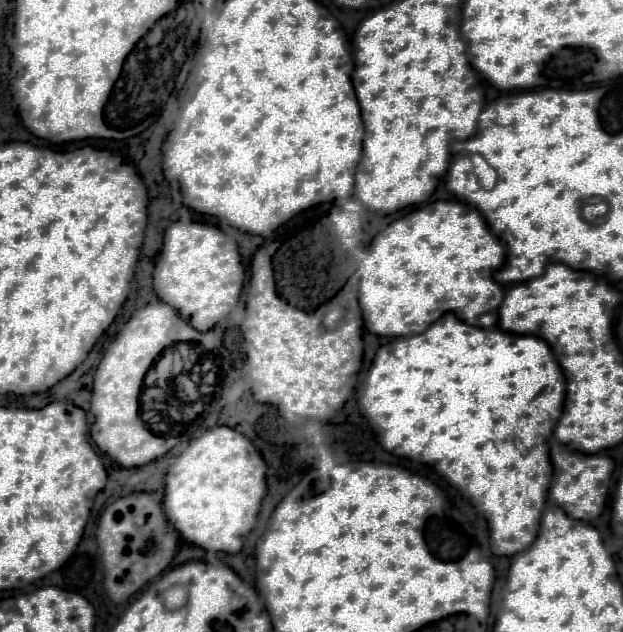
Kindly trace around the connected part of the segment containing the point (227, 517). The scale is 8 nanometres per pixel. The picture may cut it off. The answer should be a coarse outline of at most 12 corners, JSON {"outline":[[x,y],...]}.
{"outline":[[231,427],[189,443],[163,483],[171,525],[237,553],[267,465]]}

